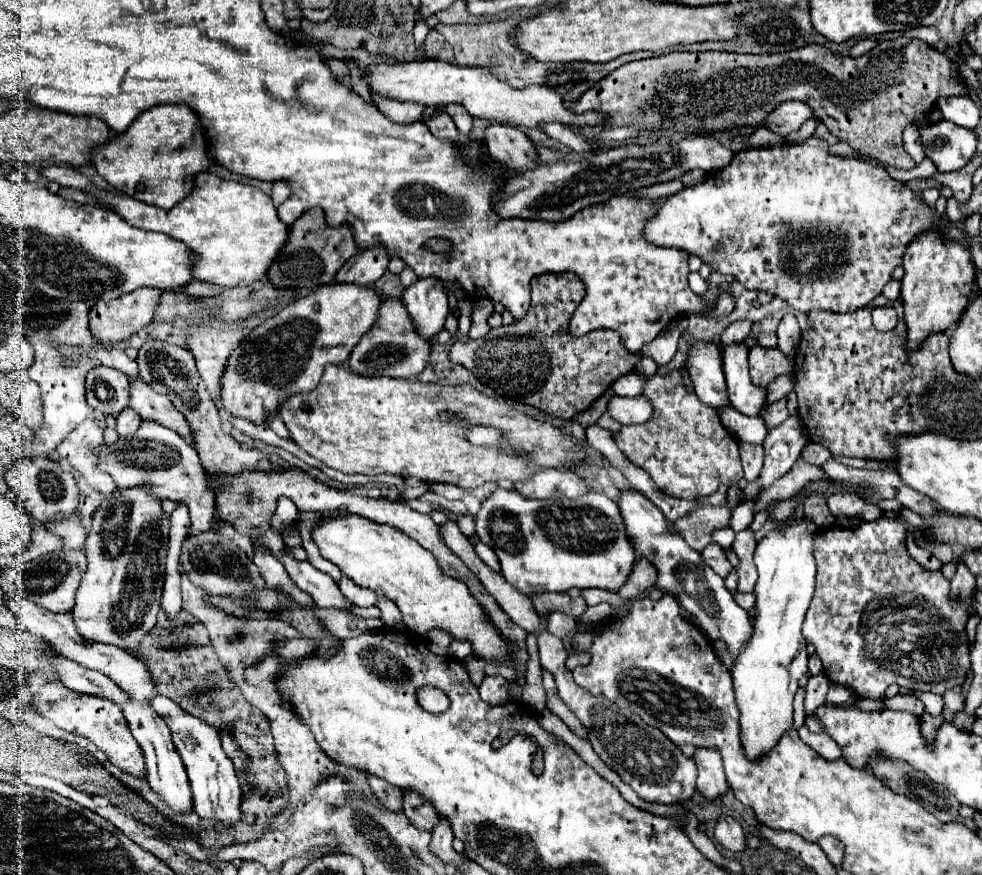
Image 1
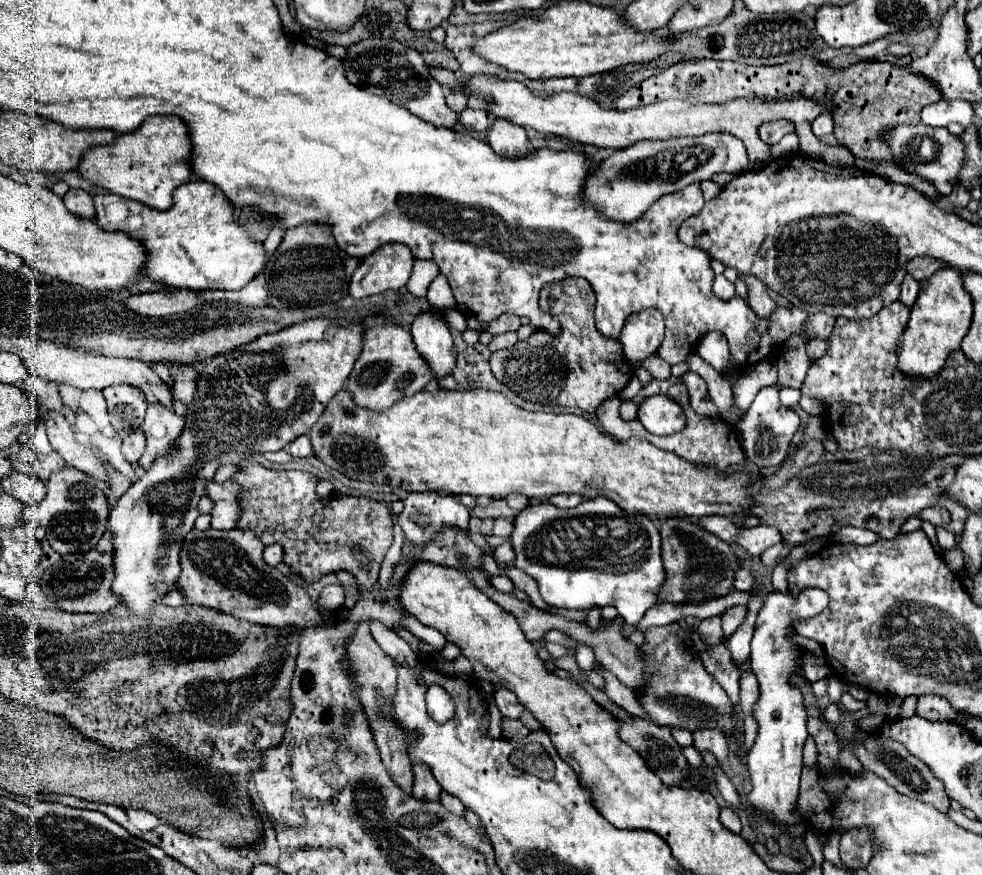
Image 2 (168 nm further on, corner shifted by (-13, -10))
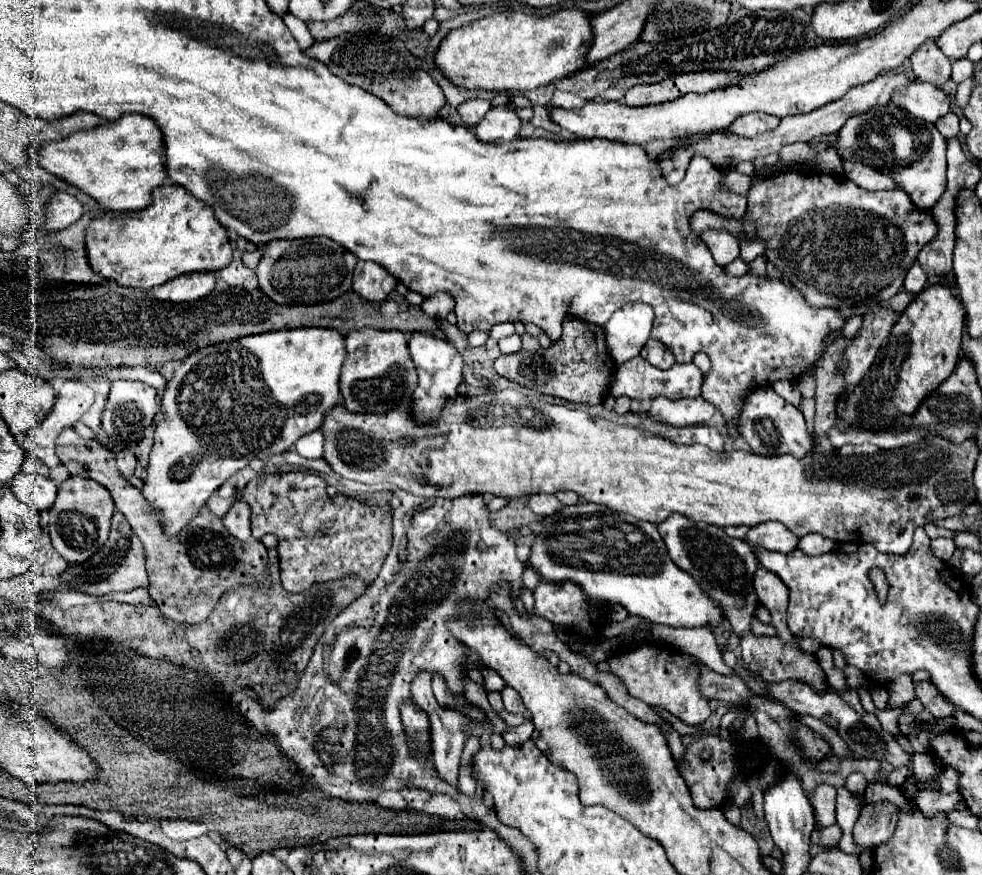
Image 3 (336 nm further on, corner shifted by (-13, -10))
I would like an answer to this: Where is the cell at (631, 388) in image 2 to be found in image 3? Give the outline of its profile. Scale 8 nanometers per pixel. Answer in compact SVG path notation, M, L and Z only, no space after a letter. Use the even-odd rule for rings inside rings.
M641 356L621 364L611 382L611 396L629 396L637 400L667 396L667 398L697 398L701 394L701 370L695 364L673 364L669 370L653 368Z

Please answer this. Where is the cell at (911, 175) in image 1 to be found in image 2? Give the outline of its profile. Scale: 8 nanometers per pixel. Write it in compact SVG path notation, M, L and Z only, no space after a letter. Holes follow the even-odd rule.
M473 76L465 82L467 96L483 96L493 102L493 116L511 120L523 128L533 128L543 134L559 134L565 138L571 138L575 142L591 144L597 148L629 148L635 142L641 140L667 140L675 136L701 136L709 132L731 132L733 136L741 138L749 152L749 168L761 168L765 166L767 146L759 144L757 136L757 124L769 122L769 120L789 120L795 124L795 132L801 138L801 152L811 154L813 158L825 160L827 164L837 166L855 166L855 156L845 150L845 146L827 146L811 132L811 122L823 114L829 104L817 102L811 98L795 98L795 100L759 100L759 98L733 98L723 104L691 104L687 100L665 100L655 102L649 106L639 106L633 110L605 110L601 108L593 98L579 96L573 92L557 92L549 94L547 98L541 98L533 94L525 84L521 82L505 82L495 76Z

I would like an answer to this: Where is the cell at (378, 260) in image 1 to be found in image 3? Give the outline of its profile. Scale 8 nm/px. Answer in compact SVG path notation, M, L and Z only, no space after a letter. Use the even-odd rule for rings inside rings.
M357 262L353 274L353 290L363 296L365 300L381 302L395 290L397 278L393 278L383 266L375 262Z

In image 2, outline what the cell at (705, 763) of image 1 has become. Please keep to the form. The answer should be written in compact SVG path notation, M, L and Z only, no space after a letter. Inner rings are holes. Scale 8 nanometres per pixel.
M715 728L693 730L693 740L695 740L695 748L699 752L711 750L719 762L725 762L729 748L727 748L727 738L721 730L715 730Z

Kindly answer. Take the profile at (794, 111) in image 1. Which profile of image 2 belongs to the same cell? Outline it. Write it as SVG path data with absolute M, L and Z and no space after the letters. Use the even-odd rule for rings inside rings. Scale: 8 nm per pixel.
M789 120L765 122L765 124L761 124L761 126L757 128L759 138L761 138L765 144L769 144L769 146L777 144L785 134L789 134L789 132L793 132L793 130L795 130L795 128L793 128L793 124L789 124Z

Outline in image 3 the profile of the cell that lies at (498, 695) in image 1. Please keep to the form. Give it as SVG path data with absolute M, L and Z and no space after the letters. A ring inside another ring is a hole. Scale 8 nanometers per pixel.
M505 686L501 690L501 698L503 698L503 706L505 706L507 712L513 712L513 714L525 714L527 712L525 704L521 702L521 696L513 688Z

